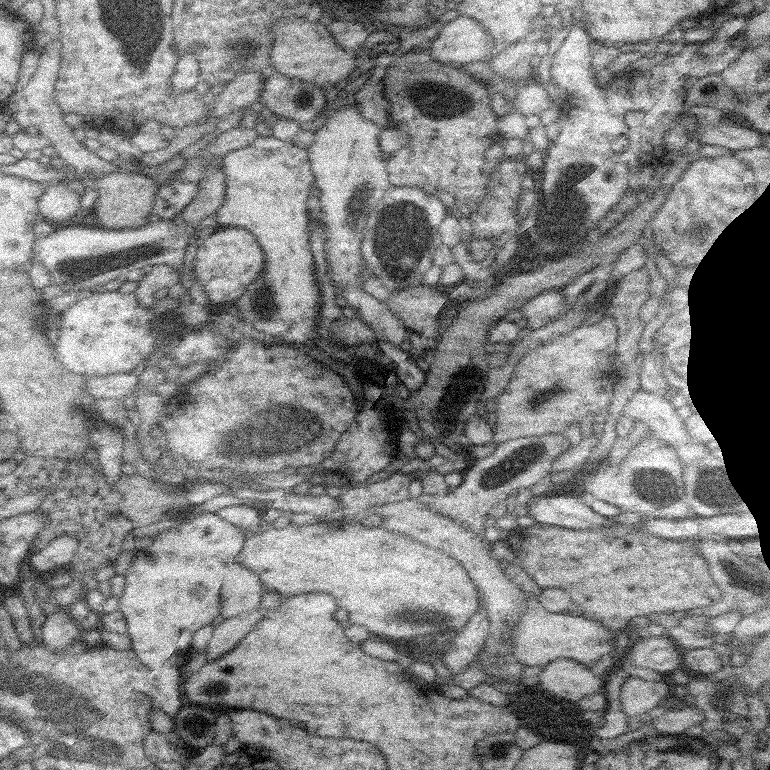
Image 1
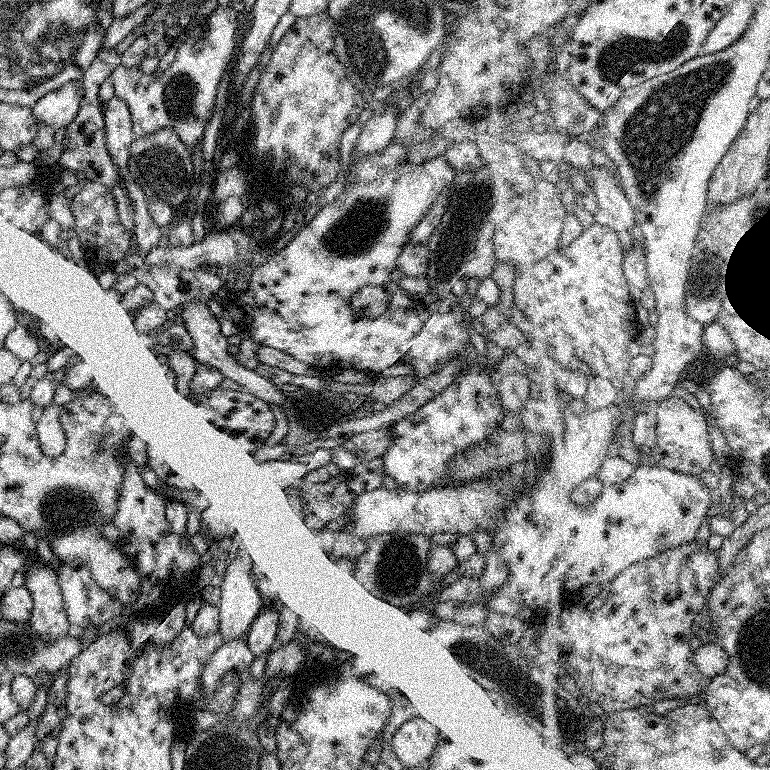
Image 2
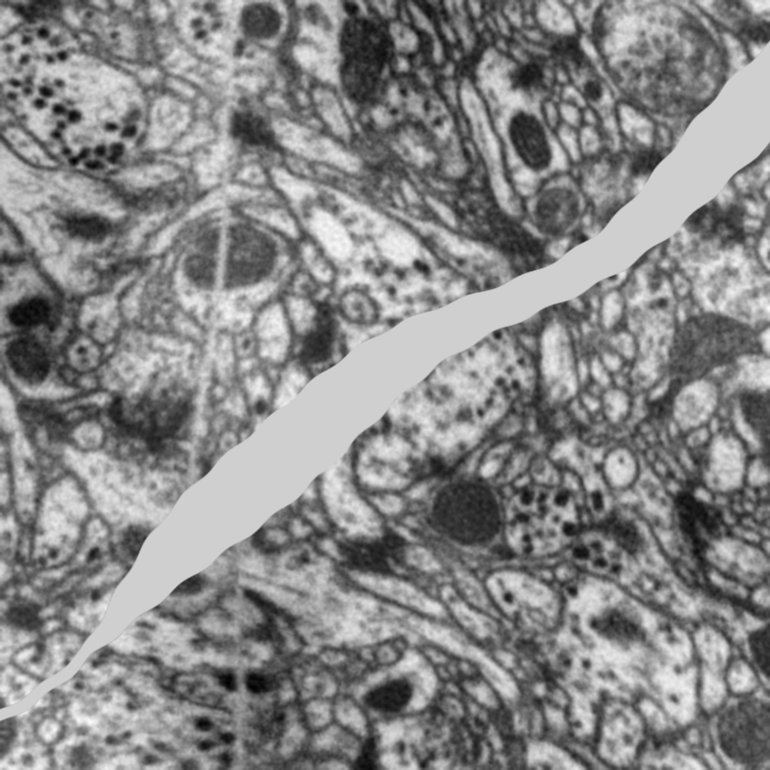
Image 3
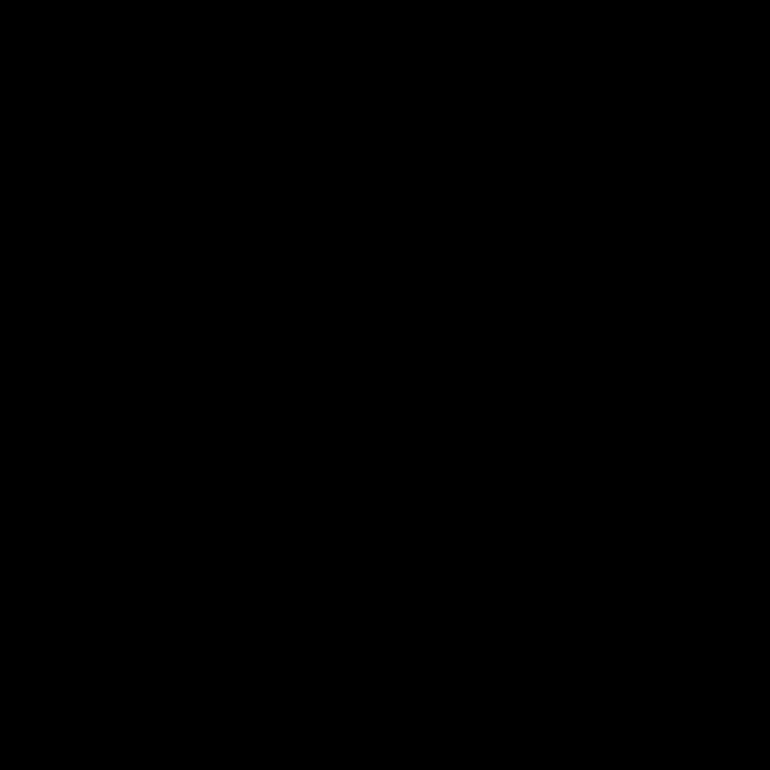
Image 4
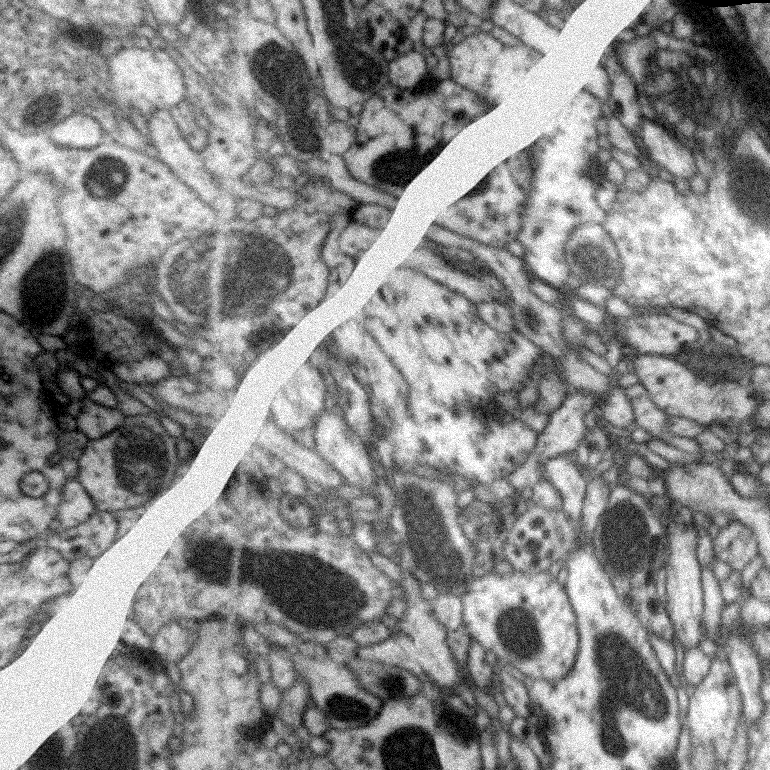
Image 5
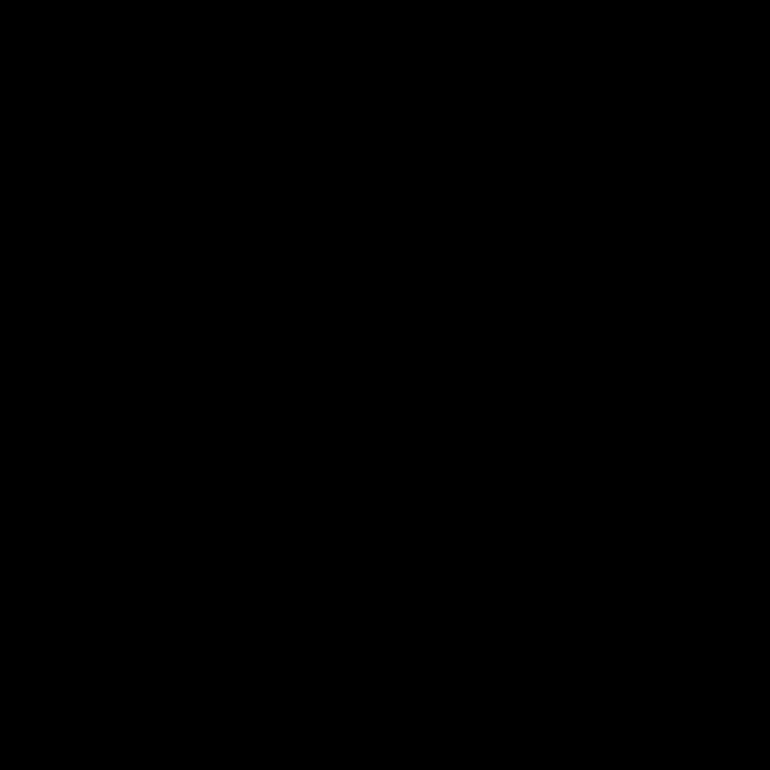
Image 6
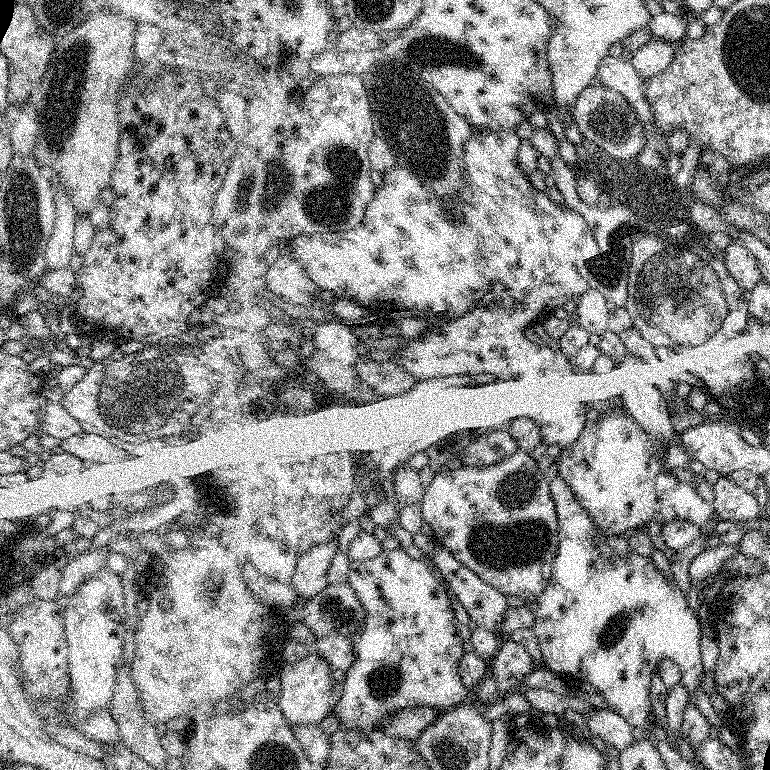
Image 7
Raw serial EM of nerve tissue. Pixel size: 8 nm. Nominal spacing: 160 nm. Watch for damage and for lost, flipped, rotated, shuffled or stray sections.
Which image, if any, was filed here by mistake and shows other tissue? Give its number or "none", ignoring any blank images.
1

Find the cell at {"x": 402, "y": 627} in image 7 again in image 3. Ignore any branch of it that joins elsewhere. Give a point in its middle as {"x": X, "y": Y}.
{"x": 423, "y": 766}

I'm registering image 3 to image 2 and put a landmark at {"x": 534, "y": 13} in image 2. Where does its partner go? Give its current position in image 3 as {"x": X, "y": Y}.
{"x": 177, "y": 63}

